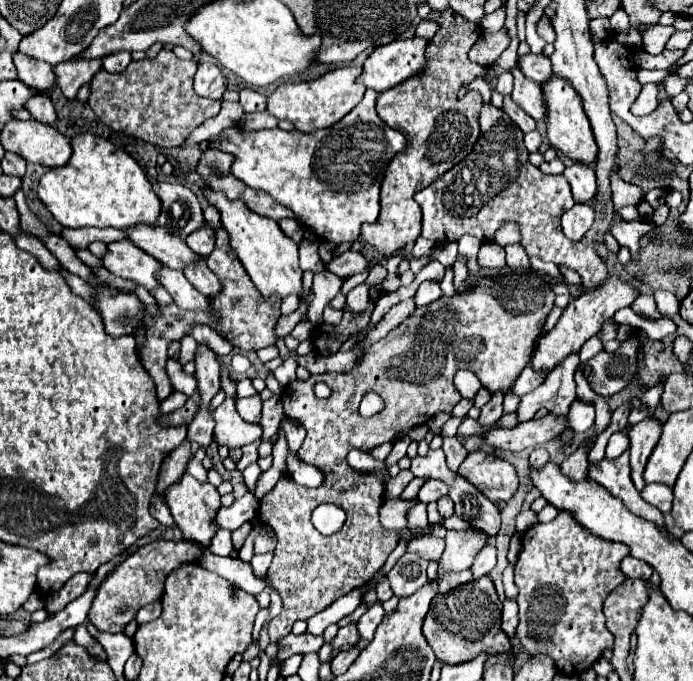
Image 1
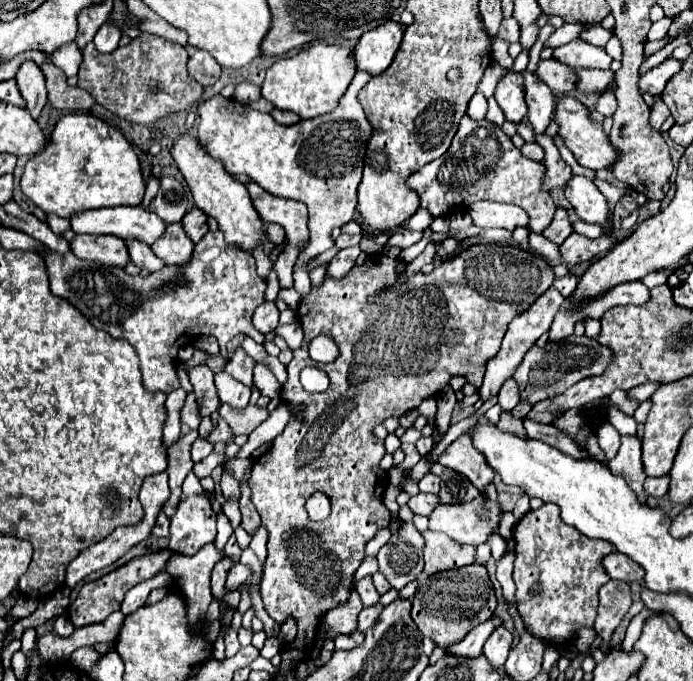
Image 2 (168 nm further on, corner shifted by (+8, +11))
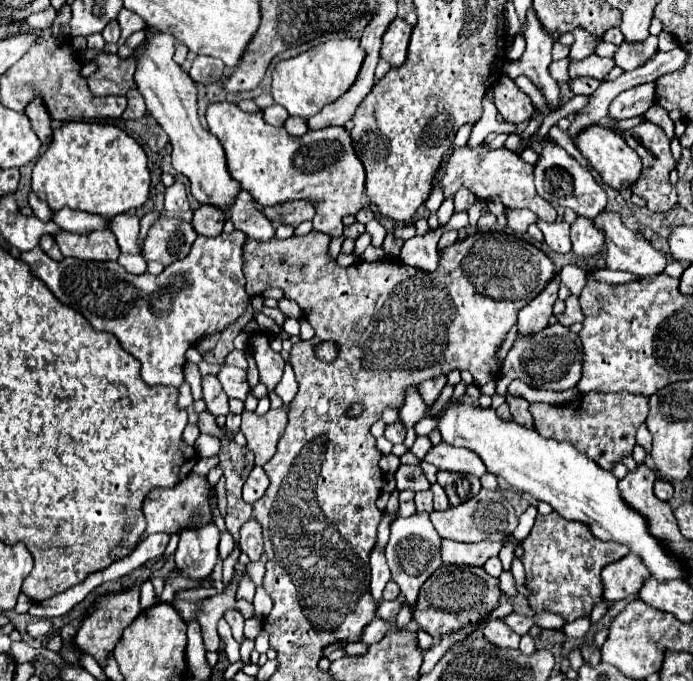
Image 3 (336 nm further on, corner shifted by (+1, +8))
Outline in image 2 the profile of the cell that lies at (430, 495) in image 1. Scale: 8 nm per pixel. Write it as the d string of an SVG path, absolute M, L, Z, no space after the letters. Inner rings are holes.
M428 472L428 474L420 480L420 492L438 494L438 492L440 492L440 478L438 478L438 476L434 476L432 472Z

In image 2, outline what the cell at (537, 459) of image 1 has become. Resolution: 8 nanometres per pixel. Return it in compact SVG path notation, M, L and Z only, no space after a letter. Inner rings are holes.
M502 412L498 424L496 424L502 432L512 432L512 434L518 434L522 438L526 438L526 432L524 432L524 426L522 426L522 420L520 418L514 418L512 412Z

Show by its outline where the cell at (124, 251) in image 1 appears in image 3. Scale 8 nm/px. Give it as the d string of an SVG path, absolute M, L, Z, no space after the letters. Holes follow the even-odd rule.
M63 231L55 235L55 241L63 257L89 259L89 261L117 261L121 255L117 239L111 231L93 231L87 235Z

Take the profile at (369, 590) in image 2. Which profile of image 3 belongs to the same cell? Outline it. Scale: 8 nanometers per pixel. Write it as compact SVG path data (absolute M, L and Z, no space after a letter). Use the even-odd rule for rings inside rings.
M373 551L371 553L371 595L373 595L375 603L379 603L383 599L383 589L389 579L391 579L391 575L389 575L389 567L385 563L385 553Z

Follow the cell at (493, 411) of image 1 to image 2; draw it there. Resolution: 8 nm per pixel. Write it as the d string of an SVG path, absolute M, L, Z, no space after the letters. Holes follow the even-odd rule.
M552 286L552 288L548 288L528 310L524 310L522 316L518 316L518 318L514 318L514 320L510 322L508 332L506 332L506 336L504 336L504 340L502 340L500 352L494 356L494 360L488 362L486 376L484 376L484 384L482 384L482 388L478 390L482 400L488 400L490 396L498 394L500 386L504 384L504 380L512 378L512 374L514 374L512 370L518 368L518 362L524 358L524 354L528 352L528 348L532 348L534 342L536 342L544 332L550 330L550 324L552 324L552 320L554 320L554 316L556 316L556 312L558 312L558 308L560 308L562 302L564 302L562 294Z

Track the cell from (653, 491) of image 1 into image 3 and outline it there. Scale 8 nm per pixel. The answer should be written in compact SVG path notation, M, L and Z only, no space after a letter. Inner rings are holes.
M657 479L657 481L655 481L655 495L657 495L661 501L669 501L671 495L673 495L673 485L671 485L671 481L667 481L667 479Z

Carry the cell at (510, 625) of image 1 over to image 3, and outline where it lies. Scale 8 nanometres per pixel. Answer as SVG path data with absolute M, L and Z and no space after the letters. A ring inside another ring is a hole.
M489 623L483 631L485 639L499 649L519 649L519 635L501 623Z

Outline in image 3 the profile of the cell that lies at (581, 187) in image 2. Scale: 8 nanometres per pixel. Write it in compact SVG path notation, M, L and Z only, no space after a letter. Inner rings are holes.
M601 211L593 219L595 227L599 227L605 235L607 247L607 267L637 273L643 277L657 275L665 269L665 255L651 247L649 241L641 239L635 231L629 231L621 215L615 211Z

